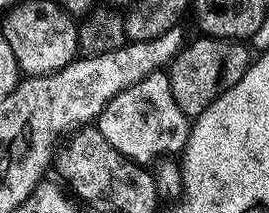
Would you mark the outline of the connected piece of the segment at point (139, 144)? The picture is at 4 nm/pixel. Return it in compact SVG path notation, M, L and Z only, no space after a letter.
M162 70L149 73L149 77L117 93L117 97L103 107L97 126L101 137L105 137L117 153L135 163L151 165L158 157L175 157L182 152L187 143L189 117L177 109L177 101L173 101L171 76Z

